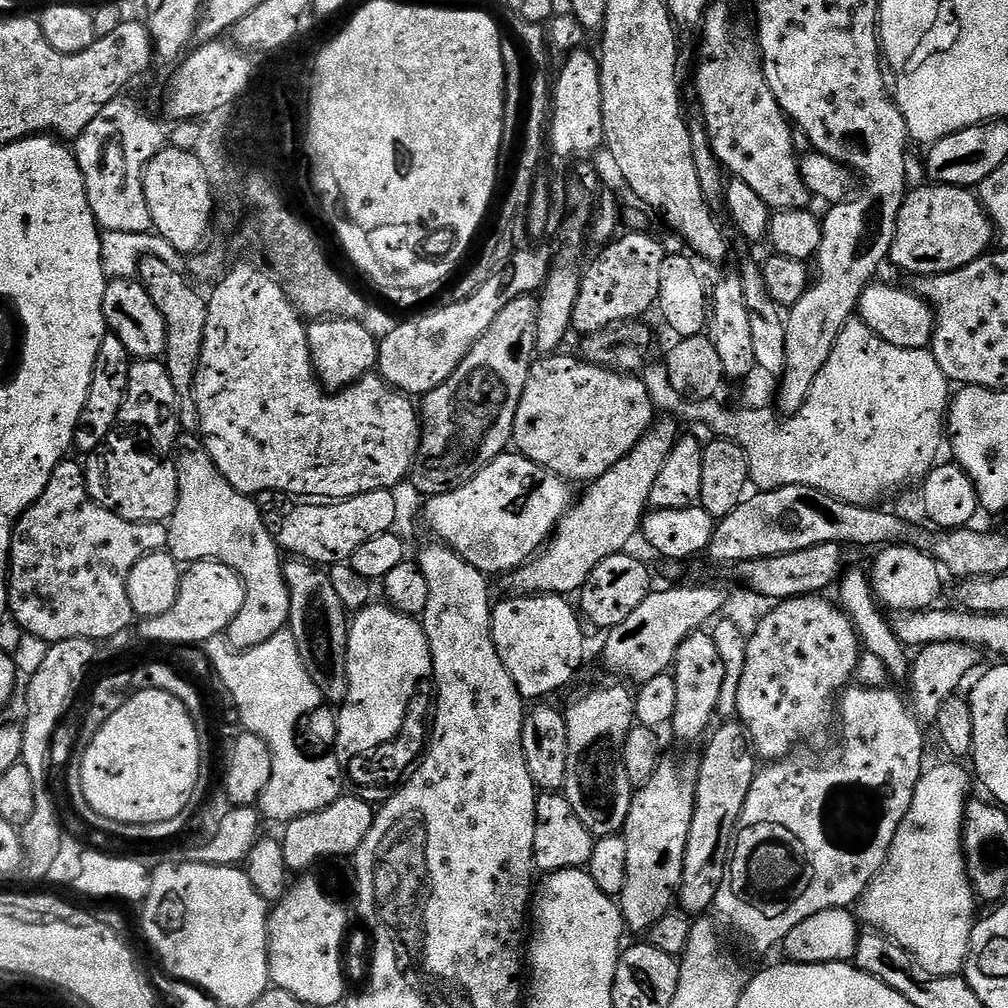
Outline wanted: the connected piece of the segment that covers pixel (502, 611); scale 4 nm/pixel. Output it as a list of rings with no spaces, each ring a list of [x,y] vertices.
[[[521,595],[512,599],[516,600],[504,600],[492,609],[490,630],[494,650],[502,666],[506,666],[506,674],[510,674],[518,694],[525,701],[536,702],[566,687],[575,678],[584,660],[581,621],[563,596]]]

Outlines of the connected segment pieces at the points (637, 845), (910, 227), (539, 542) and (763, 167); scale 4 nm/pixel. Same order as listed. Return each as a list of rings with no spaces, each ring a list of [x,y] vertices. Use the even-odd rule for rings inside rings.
[[[661,759],[656,766],[656,773],[645,784],[635,789],[630,814],[624,823],[622,833],[626,846],[626,878],[618,897],[620,916],[623,918],[627,931],[647,933],[654,922],[669,915],[671,904],[674,904],[674,893],[680,883],[680,874],[684,865],[684,851],[686,838],[690,834],[692,821],[692,798],[694,792],[691,787],[684,785],[680,772],[670,761]]]
[[[937,184],[920,188],[917,192],[909,191],[904,197],[904,204],[898,210],[896,229],[892,244],[888,247],[891,263],[896,263],[904,272],[913,272],[913,277],[937,276],[943,272],[953,272],[978,257],[985,255],[993,247],[994,229],[992,221],[980,205],[979,195],[966,188],[951,188],[949,184]]]
[[[504,450],[489,464],[480,468],[478,474],[470,478],[470,482],[441,496],[431,497],[425,503],[428,505],[424,508],[424,520],[439,543],[448,545],[478,571],[485,574],[511,574],[532,559],[568,511],[574,500],[574,495],[572,496],[568,488],[571,488],[569,481],[563,480],[561,476],[556,476],[545,468],[539,468],[537,464],[515,451]]]
[[[709,3],[702,13],[702,19],[699,21],[700,28],[700,45],[696,48],[696,100],[700,103],[700,116],[702,127],[706,133],[706,144],[711,153],[716,157],[721,165],[727,171],[732,171],[731,175],[737,180],[746,182],[746,186],[750,186],[750,190],[754,190],[754,194],[758,194],[758,198],[762,198],[762,202],[766,202],[766,206],[770,210],[785,212],[786,210],[798,210],[799,208],[807,209],[810,203],[808,195],[808,187],[802,182],[798,165],[798,151],[792,145],[792,132],[790,121],[785,116],[784,111],[778,106],[776,99],[770,94],[770,86],[766,82],[763,71],[755,59],[747,60],[744,52],[740,49],[740,44],[736,41],[736,32],[732,29],[732,12],[724,4]]]

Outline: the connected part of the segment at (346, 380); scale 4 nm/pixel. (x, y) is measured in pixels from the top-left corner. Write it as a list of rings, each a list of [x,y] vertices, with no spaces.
[[[313,320],[307,325],[307,344],[312,371],[321,388],[329,393],[348,388],[356,380],[369,375],[377,365],[378,340],[363,324],[349,320]]]

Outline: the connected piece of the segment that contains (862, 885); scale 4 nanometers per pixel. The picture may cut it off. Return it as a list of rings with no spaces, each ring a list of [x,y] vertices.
[[[848,686],[839,693],[840,700],[840,753],[829,764],[820,764],[817,768],[804,768],[801,772],[792,772],[788,777],[780,776],[779,767],[764,766],[756,773],[752,785],[748,787],[746,802],[736,826],[730,837],[730,847],[726,852],[724,877],[716,890],[714,912],[720,915],[719,923],[737,932],[756,952],[768,952],[771,948],[779,949],[786,934],[800,922],[810,918],[819,911],[835,908],[851,909],[864,895],[868,883],[880,872],[884,860],[888,857],[890,846],[894,842],[896,832],[908,817],[910,802],[914,790],[920,781],[920,773],[925,771],[924,764],[924,728],[920,720],[908,709],[908,704],[889,686],[866,688],[863,686]]]

